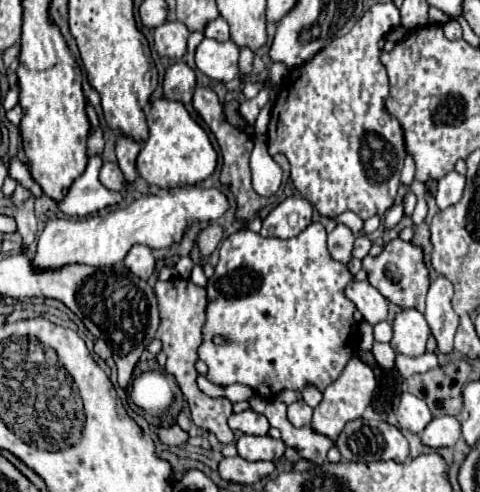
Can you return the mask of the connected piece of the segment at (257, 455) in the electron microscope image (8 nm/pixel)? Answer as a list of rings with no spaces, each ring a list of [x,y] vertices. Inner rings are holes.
[[[242,435],[236,441],[238,455],[246,461],[278,461],[284,455],[284,441],[272,439],[268,435],[254,437],[254,435]]]

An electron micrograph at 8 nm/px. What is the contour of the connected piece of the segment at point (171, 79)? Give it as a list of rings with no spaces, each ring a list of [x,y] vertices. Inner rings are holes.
[[[174,63],[166,69],[166,77],[164,77],[166,99],[190,103],[194,87],[196,87],[196,77],[186,63]]]

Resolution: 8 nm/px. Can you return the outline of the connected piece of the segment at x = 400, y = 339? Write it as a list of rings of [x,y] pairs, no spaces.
[[[400,309],[392,321],[392,329],[394,329],[394,335],[390,339],[390,345],[396,353],[418,357],[426,351],[430,327],[420,311]]]

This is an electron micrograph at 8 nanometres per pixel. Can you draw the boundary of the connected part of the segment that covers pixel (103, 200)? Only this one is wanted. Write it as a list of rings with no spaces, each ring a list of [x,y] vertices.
[[[94,155],[88,161],[86,171],[68,189],[68,195],[62,201],[58,201],[60,211],[64,211],[66,215],[84,217],[90,213],[98,213],[100,209],[118,205],[122,201],[122,193],[110,191],[100,183],[98,179],[100,167],[102,167],[102,157]]]

